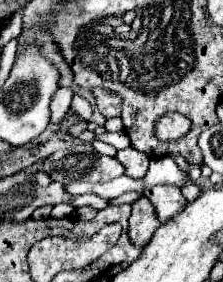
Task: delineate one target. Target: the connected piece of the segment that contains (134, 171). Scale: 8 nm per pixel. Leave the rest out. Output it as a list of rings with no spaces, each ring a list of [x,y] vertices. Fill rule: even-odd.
[[[127,147],[123,151],[117,151],[117,159],[119,163],[125,167],[125,175],[133,177],[133,179],[143,179],[149,167],[149,157],[141,151],[135,151],[133,147]]]

